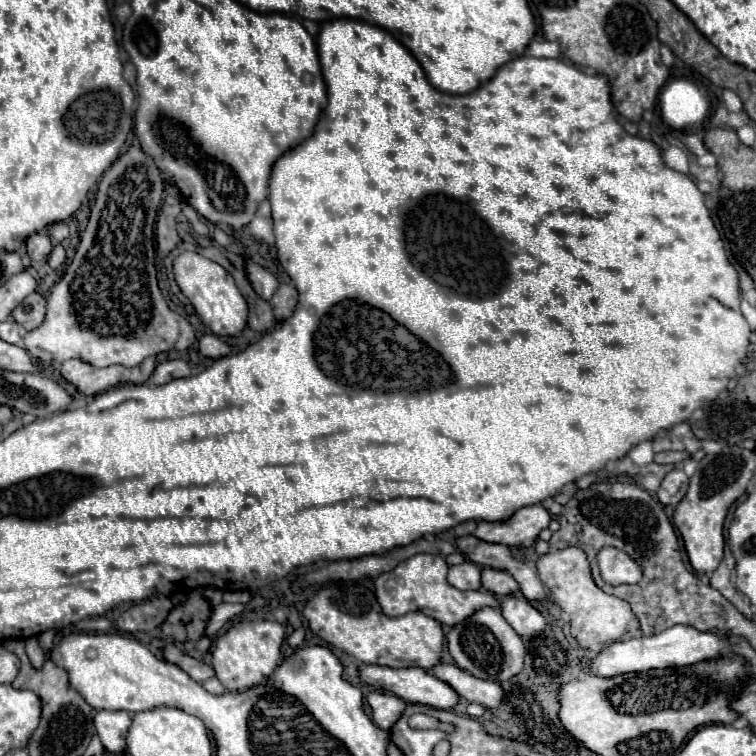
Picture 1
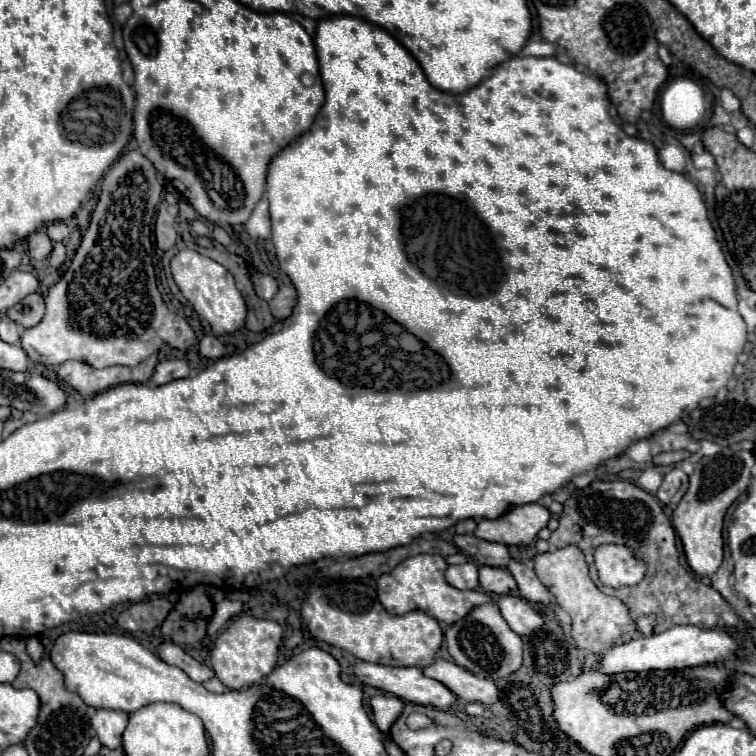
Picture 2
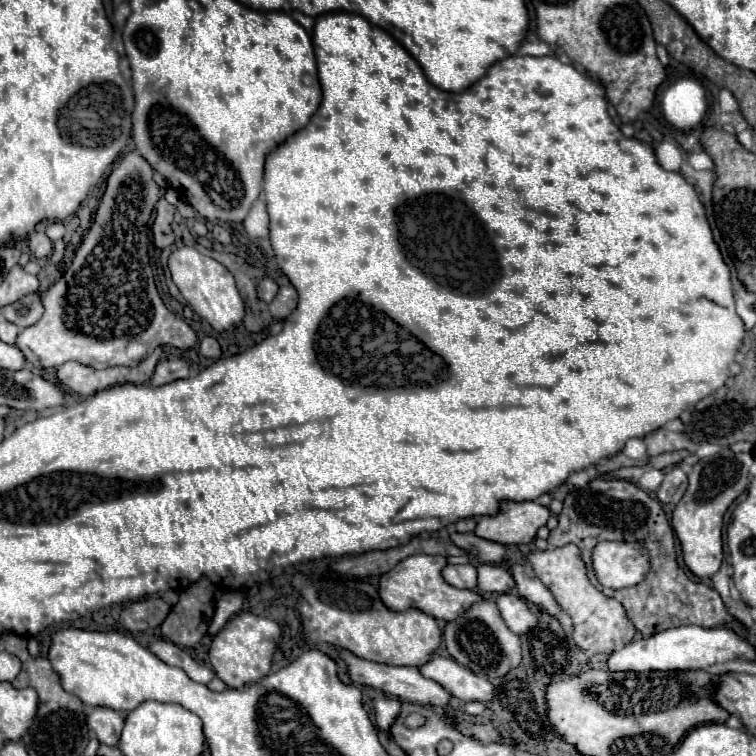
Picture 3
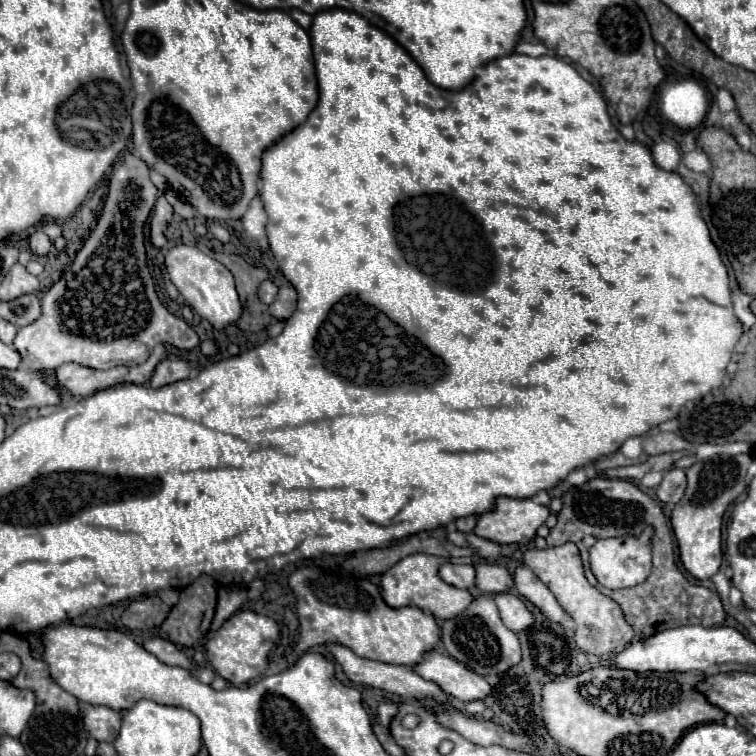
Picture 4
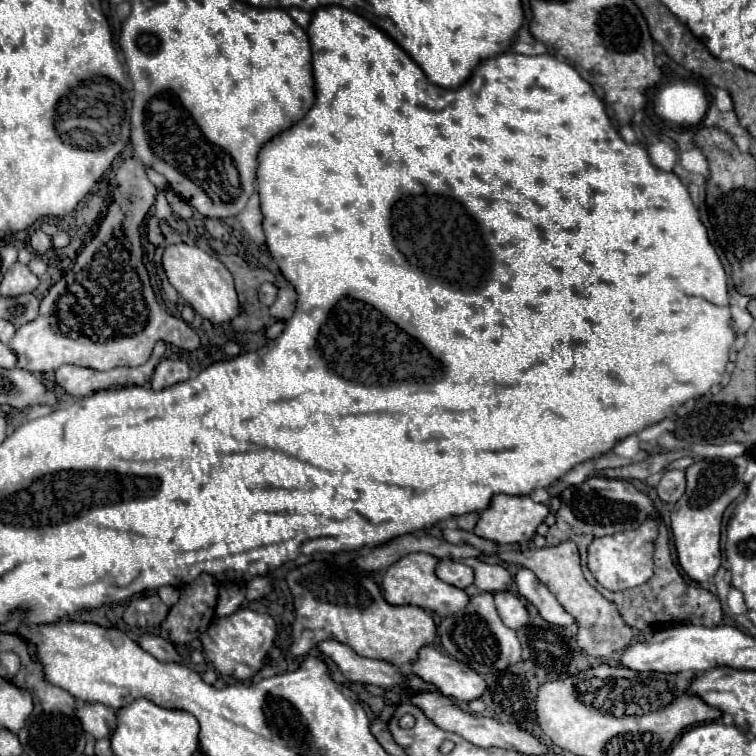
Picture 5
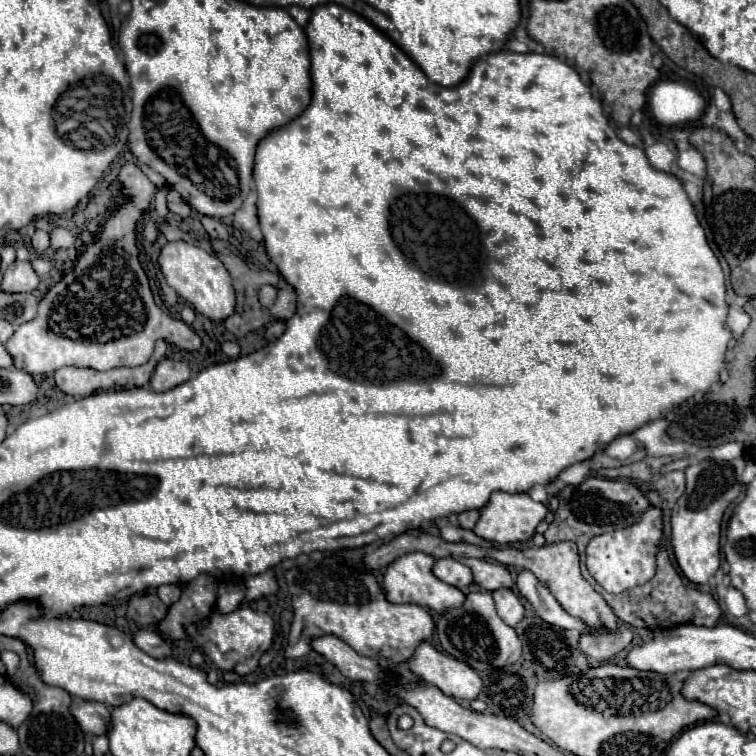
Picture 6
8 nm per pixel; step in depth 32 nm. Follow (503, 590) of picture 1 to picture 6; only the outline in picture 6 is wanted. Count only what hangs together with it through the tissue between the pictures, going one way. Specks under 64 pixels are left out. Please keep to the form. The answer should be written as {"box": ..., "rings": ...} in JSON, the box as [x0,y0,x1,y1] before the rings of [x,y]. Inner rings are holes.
{"box":[460,558,512,592],"rings":[[[460,558],[460,562],[472,570],[474,582],[482,590],[492,592],[498,588],[512,586],[512,576],[510,576],[510,572],[506,572],[506,566],[502,566],[502,564],[490,564],[486,560],[478,560],[478,558]]]}

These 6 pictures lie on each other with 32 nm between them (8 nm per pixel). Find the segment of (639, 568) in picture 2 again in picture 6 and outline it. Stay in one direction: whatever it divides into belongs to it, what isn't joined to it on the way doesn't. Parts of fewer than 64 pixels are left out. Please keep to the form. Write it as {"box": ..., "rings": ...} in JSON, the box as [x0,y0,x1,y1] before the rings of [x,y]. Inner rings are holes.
{"box":[586,506,662,594],"rings":[[[650,506],[646,514],[626,530],[614,530],[610,534],[594,536],[586,546],[586,568],[592,578],[610,594],[620,594],[646,584],[656,574],[656,554],[662,540],[662,510]]]}

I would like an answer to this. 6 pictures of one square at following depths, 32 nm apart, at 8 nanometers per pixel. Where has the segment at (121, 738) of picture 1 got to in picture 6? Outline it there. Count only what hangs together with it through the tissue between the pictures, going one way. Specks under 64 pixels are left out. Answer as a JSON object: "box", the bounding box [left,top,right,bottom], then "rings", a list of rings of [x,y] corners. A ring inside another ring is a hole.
{"box":[70,700,110,736],"rings":[[[74,700],[70,704],[70,714],[74,714],[78,726],[82,726],[82,730],[86,734],[96,734],[102,736],[108,732],[108,724],[110,724],[110,708],[106,708],[100,702],[88,702],[88,700]]]}

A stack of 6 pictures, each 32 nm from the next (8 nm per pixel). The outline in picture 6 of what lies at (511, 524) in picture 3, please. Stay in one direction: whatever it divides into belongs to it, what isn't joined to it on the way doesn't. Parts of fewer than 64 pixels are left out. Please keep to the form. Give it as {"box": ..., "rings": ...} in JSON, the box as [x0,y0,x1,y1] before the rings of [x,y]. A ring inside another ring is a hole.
{"box":[474,492,546,544],"rings":[[[494,492],[488,500],[488,504],[482,508],[480,518],[474,526],[474,534],[478,534],[484,540],[498,542],[498,544],[512,544],[512,542],[524,542],[534,536],[534,530],[540,520],[546,516],[546,506],[540,502],[534,502],[528,494],[516,492]]]}

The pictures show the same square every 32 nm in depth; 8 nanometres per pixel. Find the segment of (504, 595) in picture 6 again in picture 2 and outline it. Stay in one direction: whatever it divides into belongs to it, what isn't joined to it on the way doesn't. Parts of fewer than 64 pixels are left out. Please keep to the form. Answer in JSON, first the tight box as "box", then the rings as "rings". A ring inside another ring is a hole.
{"box":[496,594,542,636],"rings":[[[514,594],[498,596],[496,604],[498,604],[506,624],[520,636],[528,636],[542,626],[542,616],[538,612],[534,612],[526,600],[522,600]]]}

